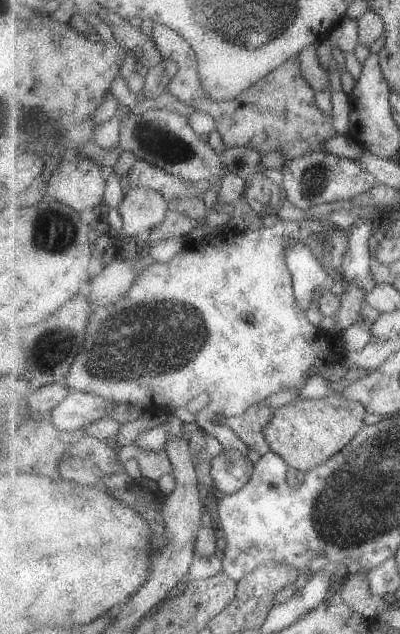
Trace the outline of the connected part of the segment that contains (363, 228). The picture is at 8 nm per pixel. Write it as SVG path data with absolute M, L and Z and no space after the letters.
M366 219L347 230L350 249L344 258L344 277L361 285L368 292L379 282L372 272L371 237L376 233L377 223Z

